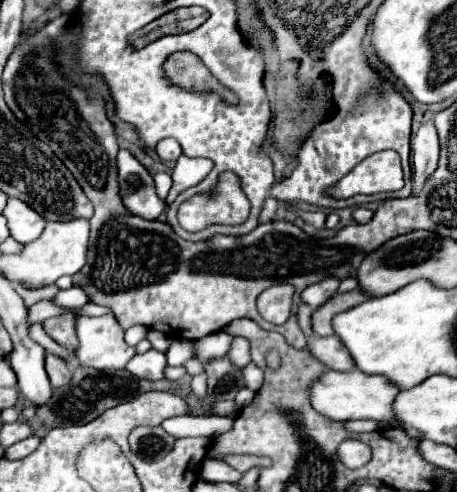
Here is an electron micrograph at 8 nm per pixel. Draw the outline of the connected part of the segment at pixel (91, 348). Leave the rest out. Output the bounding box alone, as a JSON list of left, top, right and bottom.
[76,314,136,370]

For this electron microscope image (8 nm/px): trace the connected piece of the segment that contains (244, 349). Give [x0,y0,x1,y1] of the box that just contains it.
[228,338,252,366]

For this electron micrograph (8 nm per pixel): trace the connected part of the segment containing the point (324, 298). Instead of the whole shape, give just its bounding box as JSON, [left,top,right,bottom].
[302,278,340,310]

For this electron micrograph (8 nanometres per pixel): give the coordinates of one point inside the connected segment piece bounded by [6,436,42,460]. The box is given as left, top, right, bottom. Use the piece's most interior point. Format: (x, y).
(27, 446)

